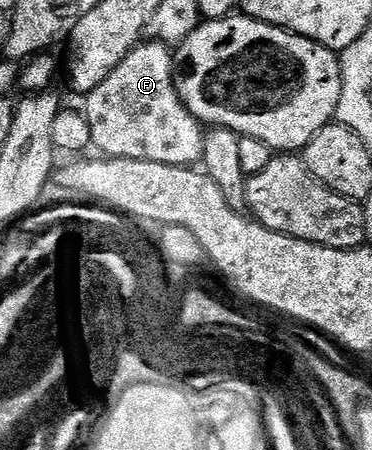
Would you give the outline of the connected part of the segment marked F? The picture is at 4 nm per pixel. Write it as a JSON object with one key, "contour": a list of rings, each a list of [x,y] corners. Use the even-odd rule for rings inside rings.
{"contour":[[[140,42],[125,61],[85,97],[91,147],[113,159],[157,161],[191,167],[203,157],[204,124],[194,119],[175,88],[175,60],[166,43]]]}

